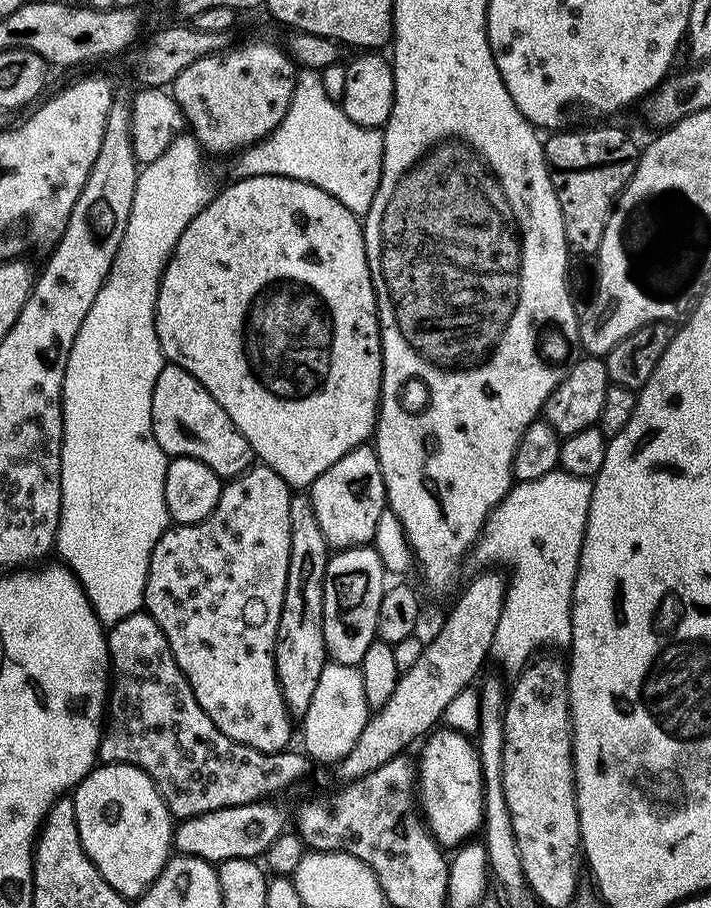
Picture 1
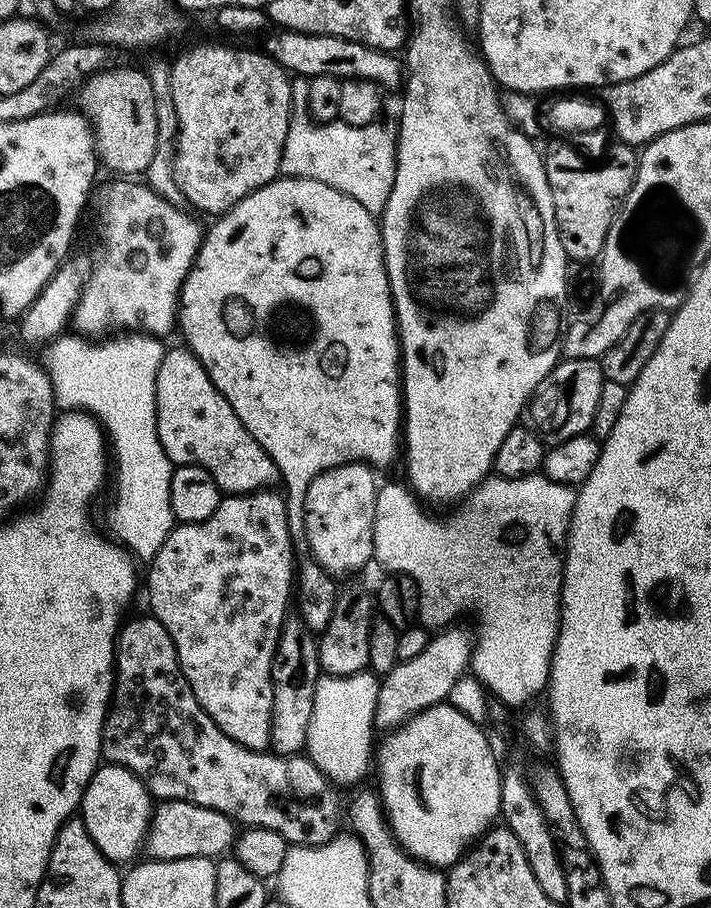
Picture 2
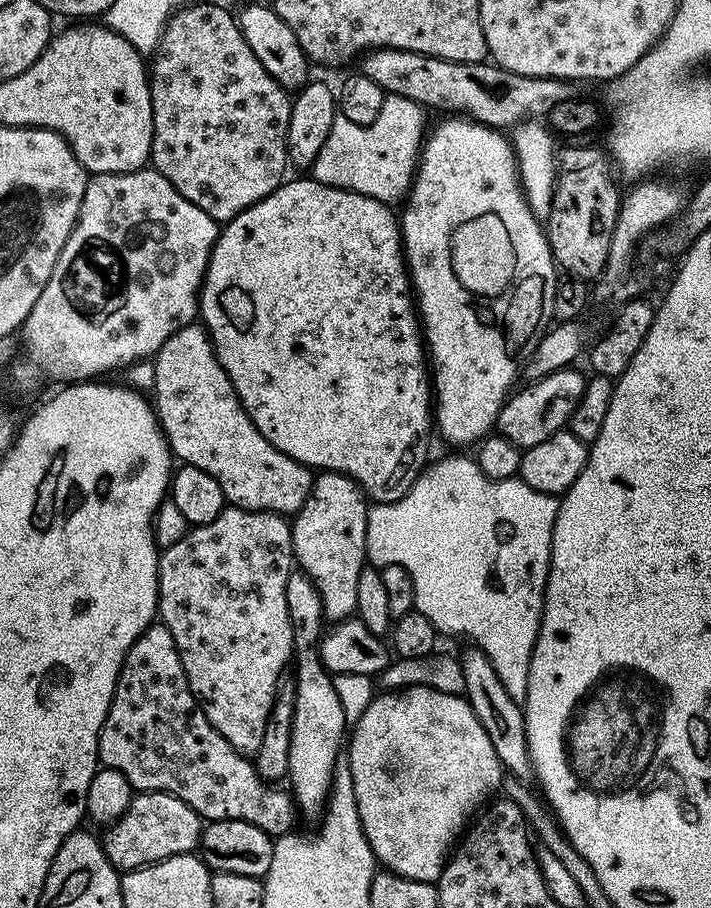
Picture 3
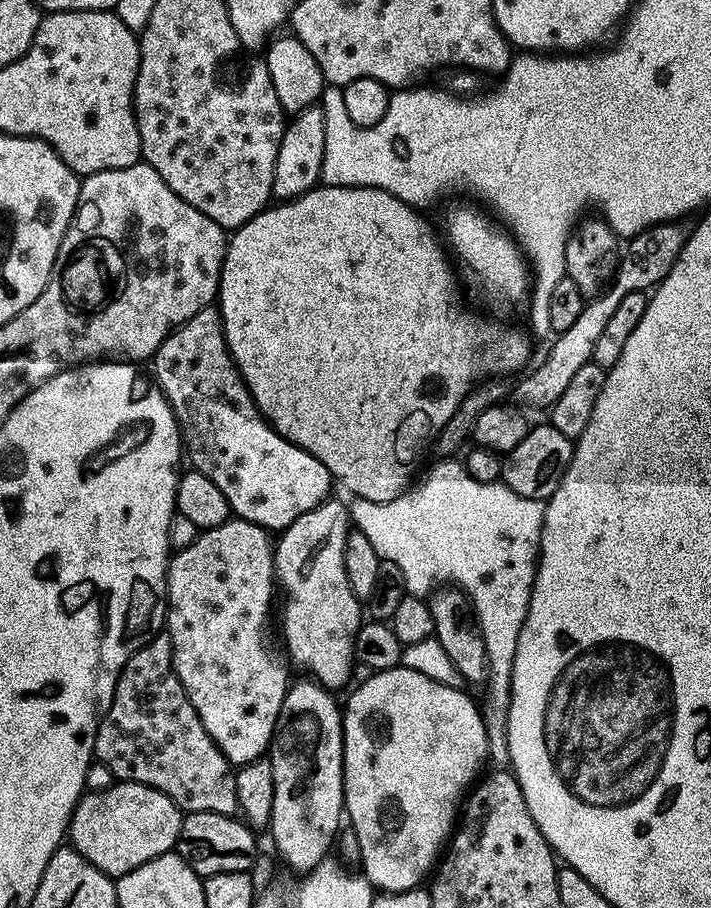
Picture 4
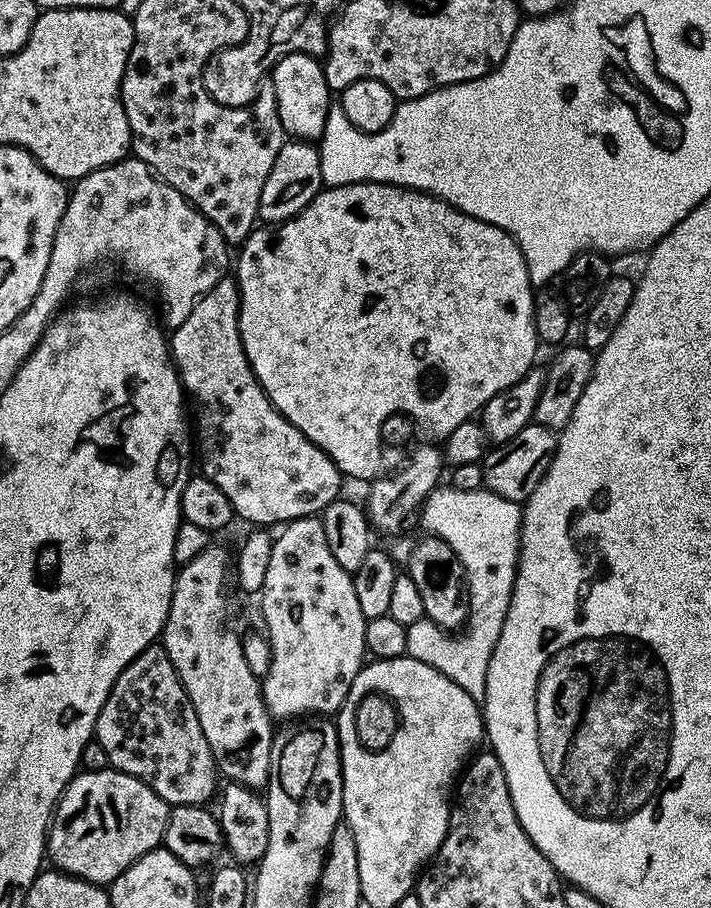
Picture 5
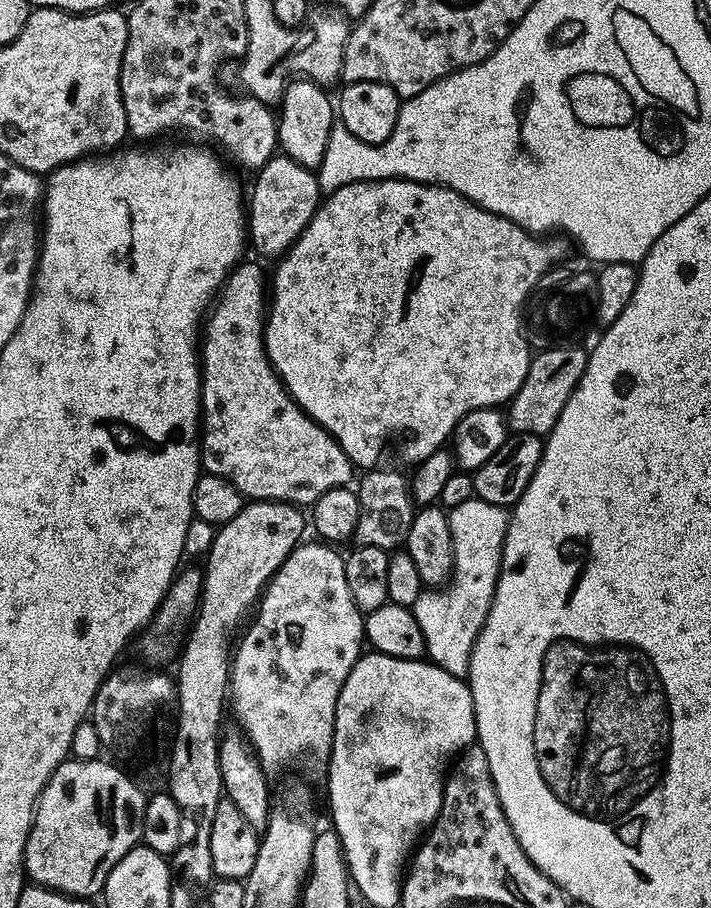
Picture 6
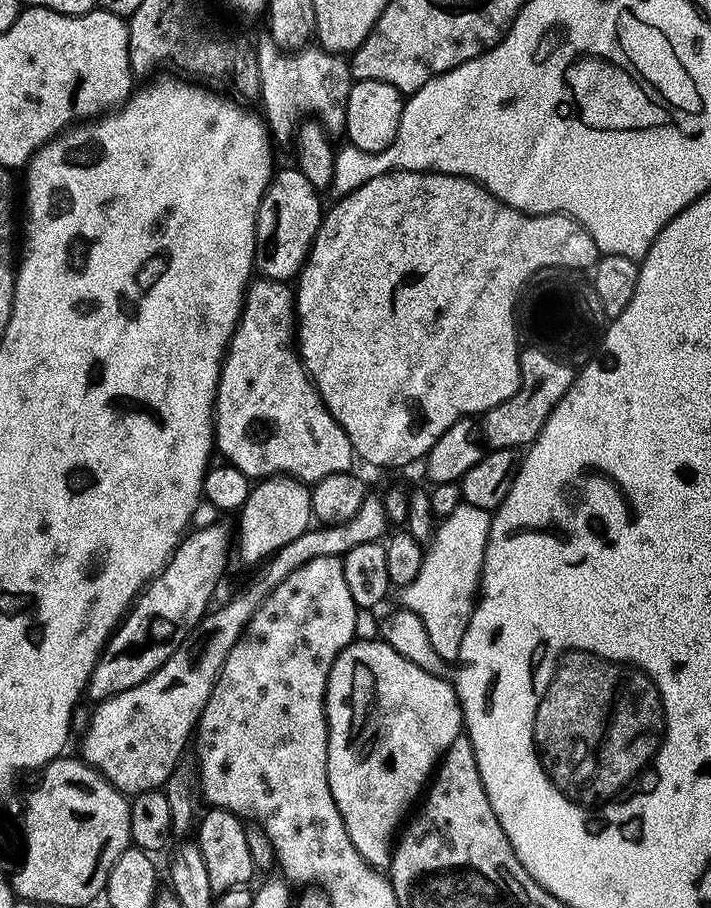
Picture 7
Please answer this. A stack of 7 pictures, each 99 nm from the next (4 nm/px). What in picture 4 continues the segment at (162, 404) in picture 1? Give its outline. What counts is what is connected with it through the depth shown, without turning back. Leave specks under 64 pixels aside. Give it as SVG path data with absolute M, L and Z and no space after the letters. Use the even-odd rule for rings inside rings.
M209 306L198 310L194 318L165 338L162 346L158 346L155 356L151 357L151 375L157 386L168 400L176 424L180 428L180 439L183 451L195 471L206 474L226 494L229 509L239 519L249 520L269 530L289 528L302 514L314 510L324 500L329 499L328 492L334 485L334 477L314 454L294 446L282 434L278 434L272 425L265 420L264 415L256 408L248 387L240 376L236 363L228 352L228 343L224 337L224 323L215 307Z

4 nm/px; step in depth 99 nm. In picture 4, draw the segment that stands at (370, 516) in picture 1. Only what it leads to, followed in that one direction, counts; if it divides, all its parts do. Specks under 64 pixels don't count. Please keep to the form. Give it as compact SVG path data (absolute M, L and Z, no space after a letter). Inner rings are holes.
M329 498L324 500L314 510L310 510L306 514L302 514L302 518L297 520L289 526L289 528L283 529L279 533L278 539L274 544L274 555L276 558L276 578L275 583L284 591L284 648L288 651L288 656L297 664L300 668L305 668L307 675L311 679L316 680L324 688L329 690L337 690L352 676L352 668L354 669L354 661L356 658L356 651L354 650L354 642L356 641L356 635L360 629L362 623L362 617L360 617L360 608L362 612L362 601L354 594L354 590L350 590L350 578L346 578L346 566L344 565L344 546L346 544L346 538L350 531L350 508L347 503L343 504L340 500L335 498Z

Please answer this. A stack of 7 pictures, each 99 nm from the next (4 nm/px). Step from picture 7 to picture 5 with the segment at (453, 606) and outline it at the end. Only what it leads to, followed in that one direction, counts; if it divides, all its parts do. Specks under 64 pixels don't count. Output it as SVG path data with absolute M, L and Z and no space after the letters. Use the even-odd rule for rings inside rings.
M440 486L428 496L422 509L422 524L423 520L423 531L444 539L462 562L468 593L468 618L462 634L449 634L427 618L414 622L407 627L407 655L418 662L426 662L426 666L434 666L434 670L446 674L450 682L458 682L470 698L480 702L486 690L490 656L494 654L494 646L498 646L506 610L510 610L516 563L520 561L522 508L487 490L471 492Z

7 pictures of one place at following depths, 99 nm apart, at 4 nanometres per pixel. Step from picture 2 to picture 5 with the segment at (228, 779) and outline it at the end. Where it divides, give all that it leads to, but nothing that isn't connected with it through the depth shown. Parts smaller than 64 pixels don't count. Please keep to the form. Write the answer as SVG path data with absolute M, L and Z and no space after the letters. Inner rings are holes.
M157 642L142 650L118 674L106 702L96 719L95 743L100 743L109 765L122 774L130 774L138 778L158 798L165 800L170 806L178 804L207 805L208 799L218 792L218 769L214 762L214 754L202 734L202 726L198 726L198 714L194 714L194 706L166 654L163 643Z

